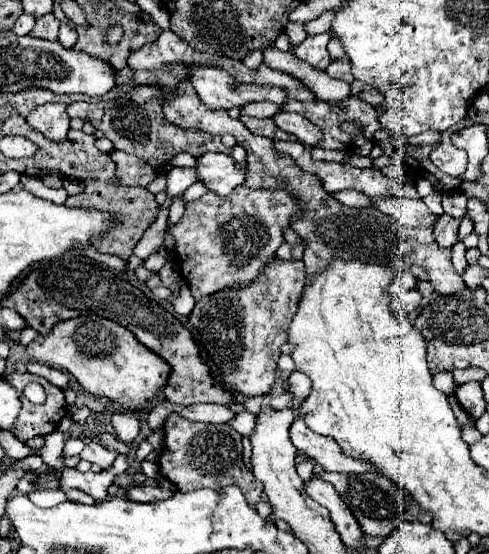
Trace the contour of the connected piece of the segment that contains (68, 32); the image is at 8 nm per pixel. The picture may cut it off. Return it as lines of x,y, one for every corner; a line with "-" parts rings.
61,25
59,27
59,41
61,41
61,45
73,47
75,39
77,39
77,31
71,25

